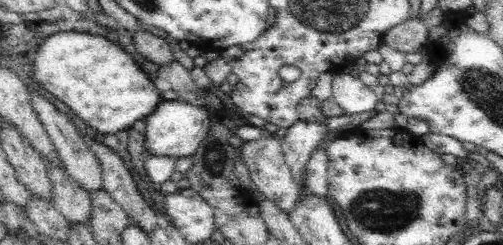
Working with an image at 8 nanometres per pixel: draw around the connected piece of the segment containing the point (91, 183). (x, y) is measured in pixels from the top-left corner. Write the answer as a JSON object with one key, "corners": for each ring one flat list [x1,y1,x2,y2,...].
{"corners":[[32,87,29,89,30,104,36,112,36,116,42,122,42,125,46,128,48,136,52,139,52,143,56,148,60,160,63,162,63,167,69,177,76,183,79,183,89,194,92,191,98,191,103,187,103,172,100,166,100,161,94,156,94,152,86,145,86,142,80,136,80,132,76,129,76,126,70,122,66,114,60,112,54,103,50,102,46,97,39,95,38,91]]}

